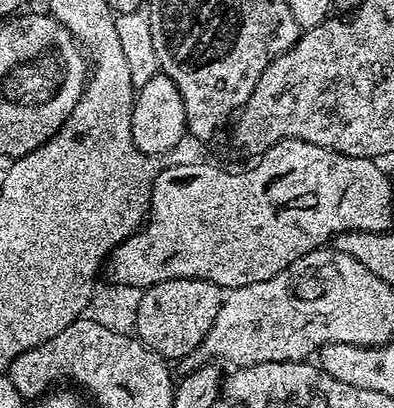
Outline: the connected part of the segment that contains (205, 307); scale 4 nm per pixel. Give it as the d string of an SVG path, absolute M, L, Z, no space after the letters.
M196 277L169 279L143 290L141 301L136 308L134 332L143 344L165 359L178 359L189 355L209 335L209 327L221 311L225 293L212 281Z

